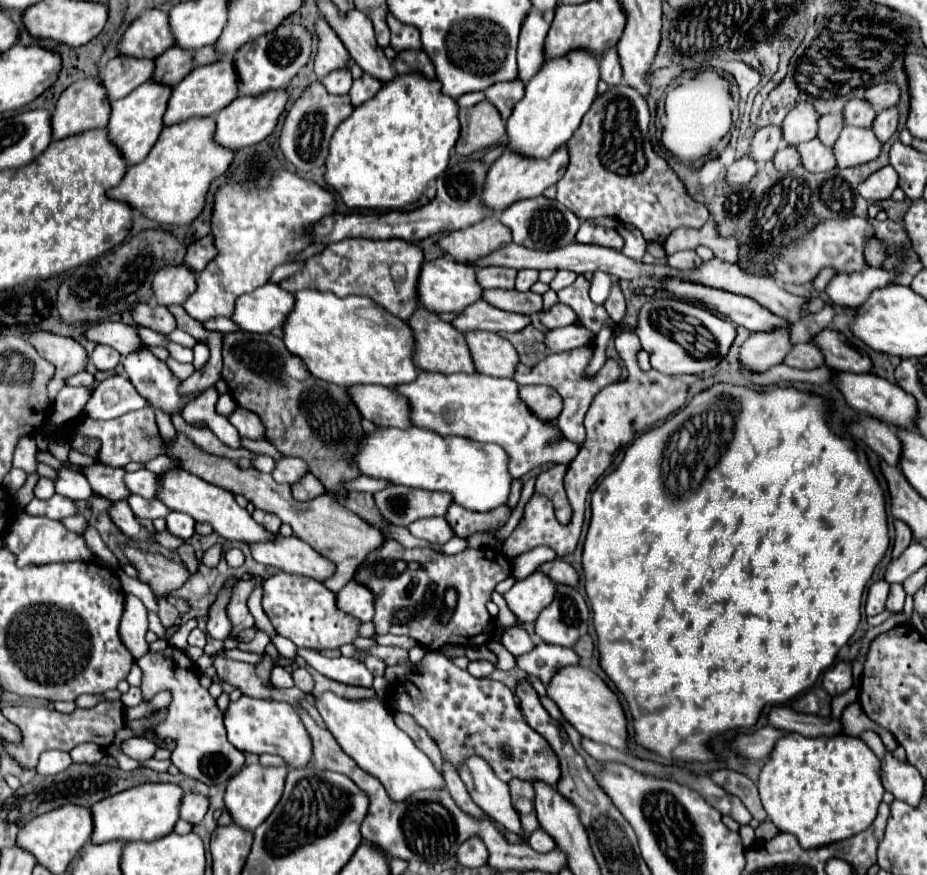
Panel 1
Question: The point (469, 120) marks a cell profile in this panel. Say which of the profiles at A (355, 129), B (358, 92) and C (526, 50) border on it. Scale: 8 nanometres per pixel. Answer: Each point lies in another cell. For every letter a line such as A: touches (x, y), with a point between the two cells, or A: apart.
A: touches (459, 129)
B: apart
C: apart

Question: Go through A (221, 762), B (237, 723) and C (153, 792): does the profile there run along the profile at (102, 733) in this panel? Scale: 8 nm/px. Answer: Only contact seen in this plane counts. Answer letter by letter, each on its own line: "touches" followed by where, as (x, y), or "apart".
A: touches (115, 735)
B: apart
C: apart

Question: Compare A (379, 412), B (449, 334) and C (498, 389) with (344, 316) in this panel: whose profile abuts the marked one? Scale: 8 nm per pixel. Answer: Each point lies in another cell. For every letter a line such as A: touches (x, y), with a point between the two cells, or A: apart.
A: touches (371, 384)
B: touches (413, 345)
C: touches (407, 383)

